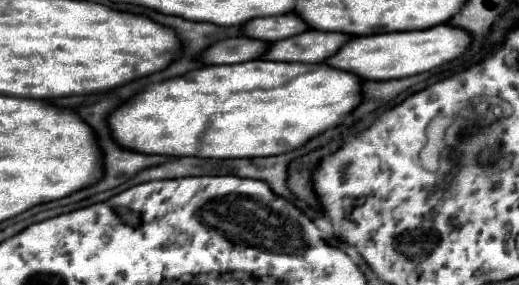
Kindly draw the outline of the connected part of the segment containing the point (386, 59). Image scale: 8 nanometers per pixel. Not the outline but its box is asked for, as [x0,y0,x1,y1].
[326,24,470,80]

